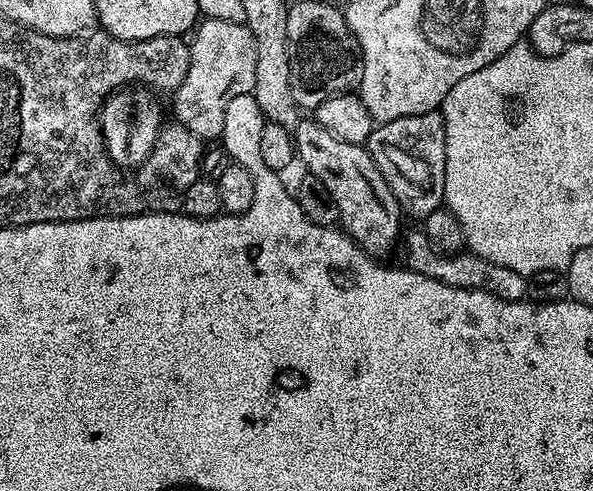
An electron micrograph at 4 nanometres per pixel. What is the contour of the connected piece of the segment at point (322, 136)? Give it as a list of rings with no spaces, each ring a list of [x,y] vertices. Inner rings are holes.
[[[314,118],[300,119],[293,129],[293,135],[295,151],[301,164],[303,160],[306,171],[321,178],[329,194],[333,194],[342,231],[373,257],[387,258],[394,248],[396,251],[401,240],[399,227],[404,217],[397,198],[393,198],[393,190],[389,190],[385,178],[381,178],[381,170],[377,170],[366,147],[329,134],[329,130],[322,128]]]

